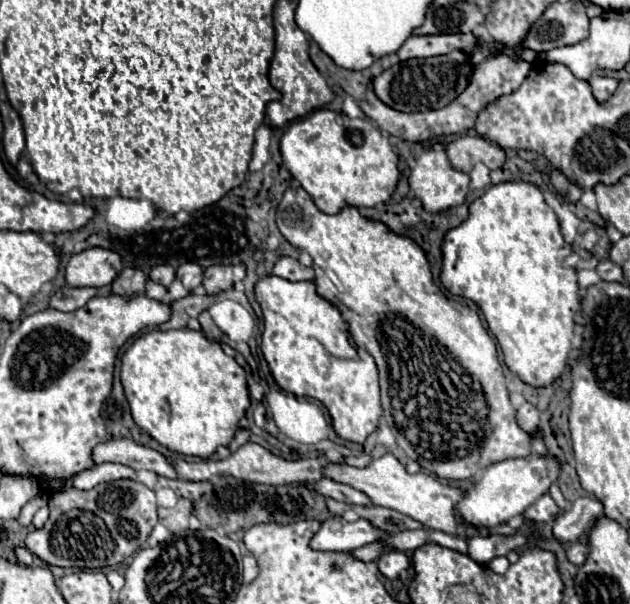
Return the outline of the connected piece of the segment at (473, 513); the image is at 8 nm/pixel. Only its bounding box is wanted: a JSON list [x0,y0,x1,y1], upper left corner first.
[458,455,562,527]

